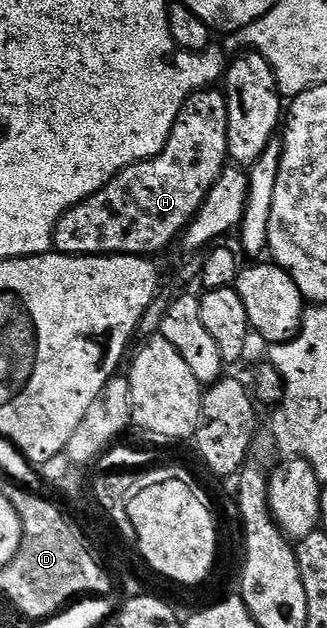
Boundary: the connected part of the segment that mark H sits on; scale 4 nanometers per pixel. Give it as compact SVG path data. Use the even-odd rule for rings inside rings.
M208 87L202 89L200 93L195 93L181 107L181 111L177 115L177 119L173 123L173 131L169 135L169 139L165 143L165 147L150 161L138 161L136 165L125 167L118 175L111 180L105 187L101 187L101 191L94 193L87 201L82 201L79 205L74 205L72 209L67 211L59 222L55 225L55 235L53 238L53 249L57 253L66 253L68 255L126 255L129 257L147 257L155 255L151 253L159 253L162 249L167 249L171 244L178 242L182 238L188 225L194 221L195 216L199 214L199 209L203 205L203 200L207 198L207 192L217 183L217 179L223 170L228 168L229 158L227 155L227 128L229 127L229 111L227 110L227 94L218 88Z

